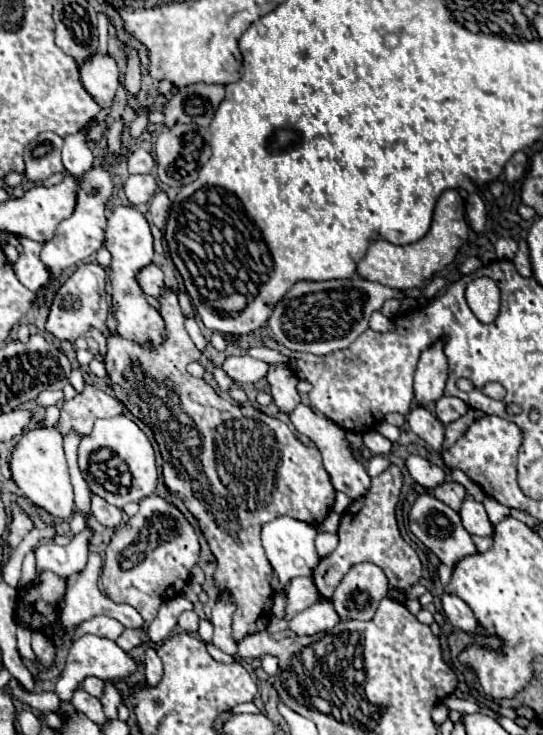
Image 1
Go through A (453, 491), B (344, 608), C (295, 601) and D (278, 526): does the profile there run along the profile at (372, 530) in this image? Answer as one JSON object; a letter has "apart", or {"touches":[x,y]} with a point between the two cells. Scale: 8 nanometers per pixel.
{"A":"apart","B":{"touches":[361,563]},"C":{"touches":[315,585]},"D":{"touches":[315,568]}}

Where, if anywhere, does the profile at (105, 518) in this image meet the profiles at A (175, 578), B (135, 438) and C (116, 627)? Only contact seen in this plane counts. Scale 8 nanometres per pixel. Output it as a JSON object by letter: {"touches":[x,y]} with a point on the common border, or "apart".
{"A":{"touches":[119,525]},"B":{"touches":[107,501]},"C":"apart"}

